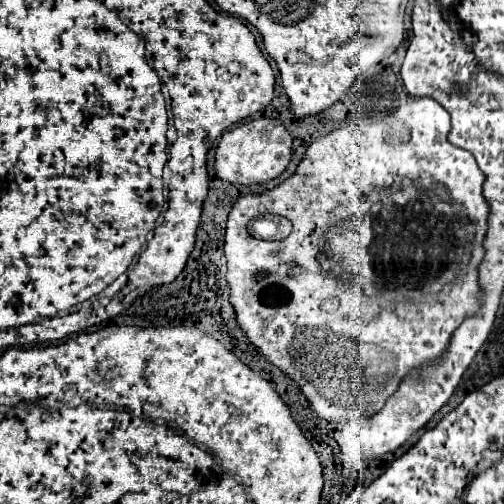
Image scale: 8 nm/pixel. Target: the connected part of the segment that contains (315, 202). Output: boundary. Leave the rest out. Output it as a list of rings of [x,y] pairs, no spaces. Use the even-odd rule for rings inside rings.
[[[408,97],[408,101],[406,101],[406,103],[402,103],[402,105],[400,105],[400,107],[396,107],[396,109],[394,109],[394,111],[390,111],[390,113],[388,113],[388,115],[386,115],[386,117],[384,117],[384,119],[382,119],[382,121],[372,121],[372,119],[362,119],[362,121],[356,121],[356,123],[350,123],[350,125],[344,125],[344,127],[340,127],[340,129],[336,129],[336,131],[332,131],[332,133],[328,133],[328,135],[324,135],[324,137],[320,137],[320,139],[316,139],[316,141],[312,141],[312,143],[310,143],[310,145],[308,145],[308,147],[306,147],[306,151],[304,151],[304,157],[302,157],[302,161],[300,161],[300,165],[298,165],[298,167],[296,167],[296,173],[294,173],[294,175],[292,175],[292,177],[288,177],[288,179],[284,179],[284,181],[282,181],[282,183],[280,183],[280,185],[276,185],[276,187],[272,187],[272,189],[266,189],[266,191],[256,191],[256,193],[248,193],[248,195],[244,195],[244,197],[240,197],[240,199],[238,199],[238,201],[236,201],[236,203],[234,203],[234,207],[232,207],[232,211],[230,211],[230,215],[228,215],[228,221],[226,221],[226,245],[224,245],[224,255],[226,255],[226,261],[228,261],[228,271],[226,271],[226,279],[228,279],[228,287],[230,287],[230,303],[232,303],[232,307],[234,307],[234,311],[236,311],[236,319],[238,319],[238,325],[240,325],[240,329],[242,329],[242,331],[244,331],[244,333],[246,333],[246,337],[248,337],[248,341],[250,341],[250,345],[254,345],[254,347],[256,347],[256,351],[258,351],[258,353],[260,353],[260,355],[262,355],[262,357],[264,357],[264,359],[266,359],[266,361],[268,361],[268,363],[272,363],[272,365],[276,365],[276,367],[278,367],[278,369],[280,369],[280,371],[282,371],[282,373],[284,373],[284,375],[288,375],[288,377],[290,377],[290,379],[292,379],[292,381],[294,381],[294,383],[296,383],[296,385],[298,385],[298,387],[300,387],[300,391],[302,391],[302,393],[304,393],[304,397],[306,397],[306,399],[308,399],[308,403],[310,403],[310,409],[312,409],[312,413],[314,413],[314,415],[316,415],[316,417],[318,417],[318,419],[322,419],[322,421],[326,421],[326,423],[340,423],[340,421],[344,421],[344,419],[354,419],[354,417],[372,417],[372,415],[376,415],[376,413],[378,413],[378,411],[380,411],[380,409],[382,409],[382,405],[384,405],[384,403],[386,403],[386,401],[388,401],[388,397],[390,397],[390,395],[392,395],[392,393],[396,393],[396,389],[398,389],[398,385],[400,385],[400,381],[402,381],[402,379],[404,379],[404,377],[408,377],[408,375],[410,375],[410,373],[412,373],[412,371],[414,371],[414,369],[418,369],[418,367],[422,367],[422,365],[426,365],[426,363],[434,363],[434,361],[438,361],[438,357],[442,357],[442,355],[444,355],[444,353],[446,353],[446,349],[448,349],[448,345],[450,345],[450,339],[452,339],[452,333],[454,333],[454,331],[456,331],[456,329],[458,329],[458,327],[460,327],[460,325],[462,325],[462,321],[464,321],[464,319],[466,319],[466,317],[474,317],[474,315],[476,315],[476,313],[478,313],[478,309],[480,309],[480,295],[478,295],[478,293],[480,293],[480,283],[478,283],[478,267],[480,267],[480,263],[481,263],[481,262],[482,262],[482,260],[483,260],[483,257],[484,257],[484,254],[485,254],[485,249],[484,249],[484,247],[483,247],[483,241],[484,241],[484,237],[486,237],[486,231],[488,231],[488,201],[484,201],[484,195],[482,195],[482,183],[484,183],[484,175],[482,175],[482,171],[480,171],[480,169],[478,169],[478,165],[476,165],[476,159],[474,159],[474,157],[472,157],[472,155],[470,155],[470,153],[468,153],[468,151],[462,151],[462,149],[460,149],[460,147],[454,147],[454,145],[452,145],[452,143],[450,143],[450,141],[448,141],[448,139],[446,139],[446,137],[448,137],[448,111],[446,111],[446,109],[444,109],[444,107],[442,107],[442,105],[440,105],[440,103],[436,103],[436,101],[434,101],[434,99],[432,99],[432,97]],[[445,185],[446,185],[446,189],[448,189],[448,195],[450,195],[450,199],[452,199],[452,201],[454,201],[454,203],[462,203],[462,205],[452,205],[452,201],[448,201],[448,197],[444,197],[444,196],[445,196],[445,195],[444,195],[444,194],[445,194],[445,192],[446,192],[446,189],[445,189]],[[374,214],[377,214],[377,215],[378,215],[378,214],[381,214],[381,215],[382,215],[382,219],[383,219],[383,220],[379,220],[379,219],[377,219],[377,218],[376,218],[376,221],[375,221],[375,220],[374,220],[374,221],[373,221],[373,220],[372,220],[372,215],[374,215]],[[262,215],[288,215],[288,221],[290,221],[290,223],[292,223],[292,233],[290,233],[290,235],[288,235],[288,237],[286,237],[286,239],[282,239],[282,241],[262,241],[262,239],[256,239],[256,237],[252,237],[252,235],[250,235],[250,233],[248,233],[248,223],[250,223],[250,221],[252,221],[252,219],[256,219],[256,217],[262,217]],[[348,217],[352,217],[352,231],[348,231],[348,230],[346,230],[346,229],[345,229],[345,228],[344,228],[344,226],[343,226],[343,224],[342,224],[342,223],[340,223],[340,222],[338,222],[338,221],[342,221],[342,219],[348,219]],[[322,233],[324,233],[324,235],[323,235],[323,238],[322,238],[322,240],[323,240],[323,242],[324,242],[324,248],[325,248],[325,254],[322,254],[322,255],[328,255],[328,260],[327,260],[327,261],[328,261],[328,262],[327,262],[327,263],[326,263],[326,264],[328,264],[328,265],[329,265],[329,266],[328,266],[328,267],[326,267],[326,265],[323,265],[323,264],[321,264],[321,265],[320,265],[320,263],[318,263],[318,257],[320,257],[320,253],[322,253],[322,241],[320,241],[320,237],[322,237]],[[322,267],[323,267],[323,268],[324,268],[324,269],[326,269],[326,270],[327,270],[327,269],[328,269],[328,270],[329,270],[329,271],[330,271],[330,273],[331,273],[331,274],[332,274],[332,275],[333,275],[333,276],[335,276],[335,277],[342,277],[342,278],[343,278],[343,279],[344,279],[344,280],[346,280],[346,281],[349,281],[349,282],[352,282],[352,285],[348,285],[348,283],[340,283],[340,281],[336,281],[336,279],[334,279],[334,277],[330,277],[330,273],[328,273],[328,271],[324,271],[324,269],[322,269]]]

